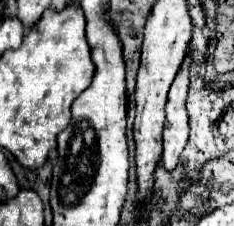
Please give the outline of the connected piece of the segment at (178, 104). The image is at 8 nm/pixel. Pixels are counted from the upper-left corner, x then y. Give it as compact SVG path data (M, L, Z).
M186 58L176 74L176 80L168 92L166 104L166 124L164 124L164 154L162 166L174 170L180 164L180 154L188 142L188 114L186 114L186 96L188 96L188 70L192 60Z

